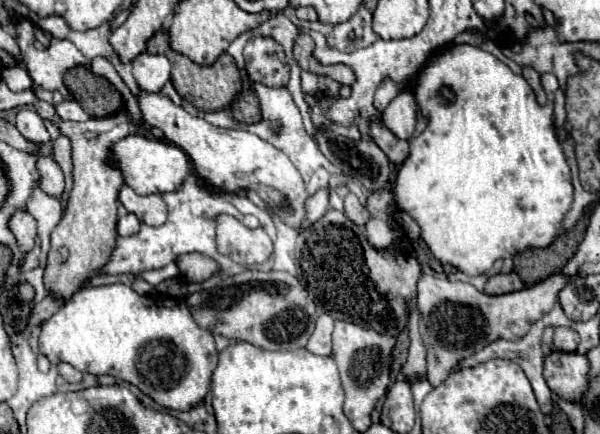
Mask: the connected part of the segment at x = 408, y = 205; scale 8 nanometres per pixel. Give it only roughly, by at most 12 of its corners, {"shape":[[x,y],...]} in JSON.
{"shape":[[472,45],[414,87],[396,205],[464,275],[548,247],[572,203],[522,75]]}

